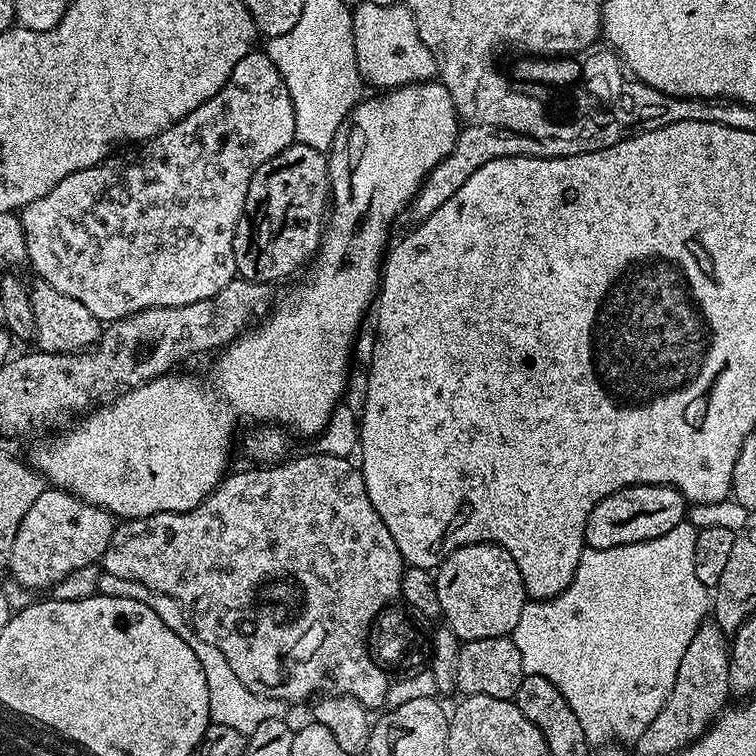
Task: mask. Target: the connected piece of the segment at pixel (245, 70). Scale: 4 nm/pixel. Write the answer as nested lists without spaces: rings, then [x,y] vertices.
[[[254,50],[250,54],[246,54],[246,58],[242,58],[242,62],[238,62],[238,66],[234,66],[234,70],[228,81],[222,86],[222,90],[218,90],[218,94],[214,94],[214,98],[210,98],[202,106],[198,106],[198,110],[186,114],[186,118],[182,118],[174,126],[162,130],[154,138],[145,140],[139,146],[125,151],[128,152],[125,156],[113,154],[101,164],[96,164],[86,170],[78,170],[74,174],[62,178],[62,182],[58,182],[58,186],[54,186],[54,190],[50,190],[50,194],[42,194],[42,198],[19,209],[18,215],[22,222],[26,250],[28,251],[27,263],[32,264],[33,270],[37,272],[35,275],[39,279],[54,286],[54,290],[62,290],[62,294],[70,294],[70,298],[82,302],[82,306],[86,306],[86,310],[90,310],[90,314],[94,314],[94,318],[98,318],[101,322],[121,320],[147,308],[186,306],[190,302],[214,298],[214,294],[218,294],[218,290],[222,290],[222,286],[237,279],[236,263],[234,262],[234,234],[238,222],[244,216],[246,190],[250,190],[250,178],[254,178],[254,170],[258,170],[258,166],[262,166],[262,162],[274,158],[274,154],[289,148],[295,138],[294,106],[290,102],[290,90],[286,90],[286,82],[282,82],[282,74],[278,70],[278,66],[274,66],[274,62],[270,62],[267,51]]]

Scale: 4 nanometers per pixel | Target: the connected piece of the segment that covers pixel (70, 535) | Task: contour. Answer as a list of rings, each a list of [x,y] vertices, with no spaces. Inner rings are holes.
[[[45,487],[44,492],[38,494],[34,506],[26,510],[26,518],[22,518],[22,526],[18,526],[18,538],[14,538],[14,550],[10,550],[7,571],[12,572],[11,579],[21,584],[23,588],[51,590],[55,584],[62,582],[62,578],[66,578],[68,574],[74,574],[74,570],[82,570],[82,566],[103,561],[106,546],[110,546],[113,527],[114,517],[104,508],[88,504],[76,497],[74,493],[66,492],[62,488]]]

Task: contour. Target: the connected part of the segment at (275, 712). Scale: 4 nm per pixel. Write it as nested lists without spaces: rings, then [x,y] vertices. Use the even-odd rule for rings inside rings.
[[[107,574],[101,575],[99,595],[134,598],[138,602],[150,606],[150,610],[154,610],[154,614],[158,614],[158,618],[162,618],[162,622],[166,622],[166,626],[170,626],[170,630],[174,630],[174,634],[178,634],[183,640],[188,641],[190,650],[194,650],[194,654],[198,654],[198,662],[202,662],[202,674],[206,674],[206,686],[210,694],[208,718],[211,723],[231,726],[232,729],[247,734],[258,726],[262,726],[262,722],[270,722],[270,718],[283,720],[289,715],[287,712],[290,712],[290,706],[286,701],[272,700],[269,696],[259,696],[246,690],[246,686],[242,686],[241,680],[238,679],[238,674],[234,674],[234,670],[230,670],[230,662],[226,662],[226,658],[222,658],[222,650],[218,650],[210,642],[202,642],[193,638],[192,626],[178,606],[178,602],[174,602],[174,598],[170,598],[166,594],[152,592],[138,582],[130,582],[126,578],[114,578]]]

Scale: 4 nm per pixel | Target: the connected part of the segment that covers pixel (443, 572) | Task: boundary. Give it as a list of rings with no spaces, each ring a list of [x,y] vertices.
[[[467,544],[450,554],[435,569],[440,611],[447,627],[461,640],[511,636],[526,603],[518,562],[497,544]]]

